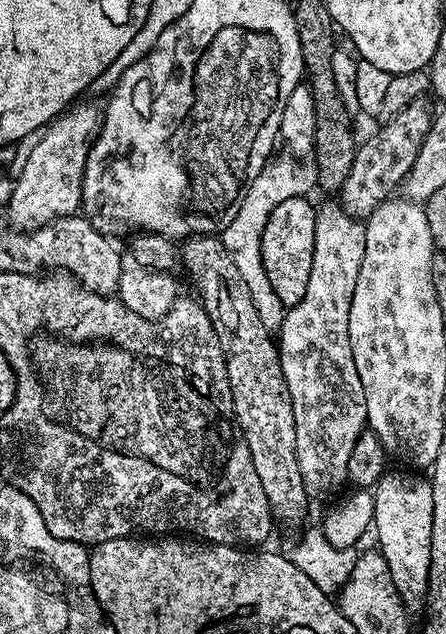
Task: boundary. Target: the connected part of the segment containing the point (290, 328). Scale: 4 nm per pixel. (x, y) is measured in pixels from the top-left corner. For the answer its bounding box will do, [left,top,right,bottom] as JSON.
[278,200,367,500]

